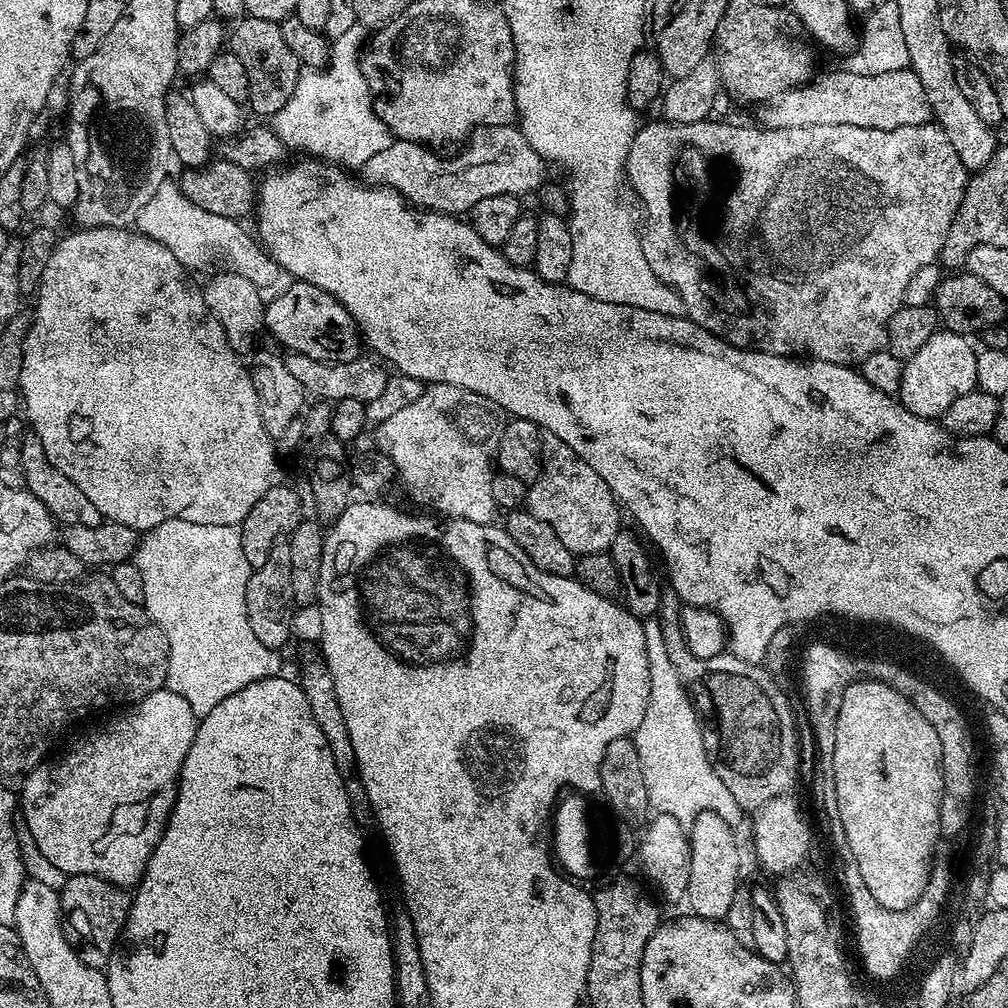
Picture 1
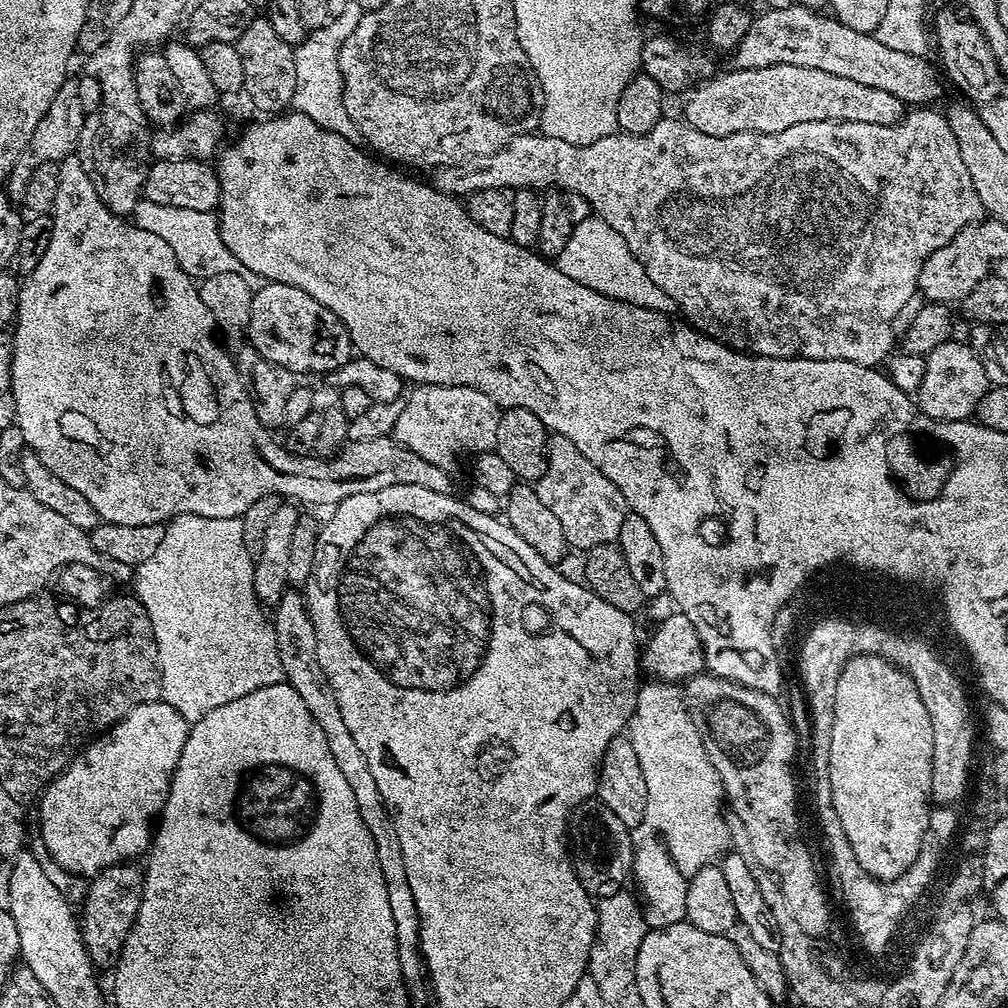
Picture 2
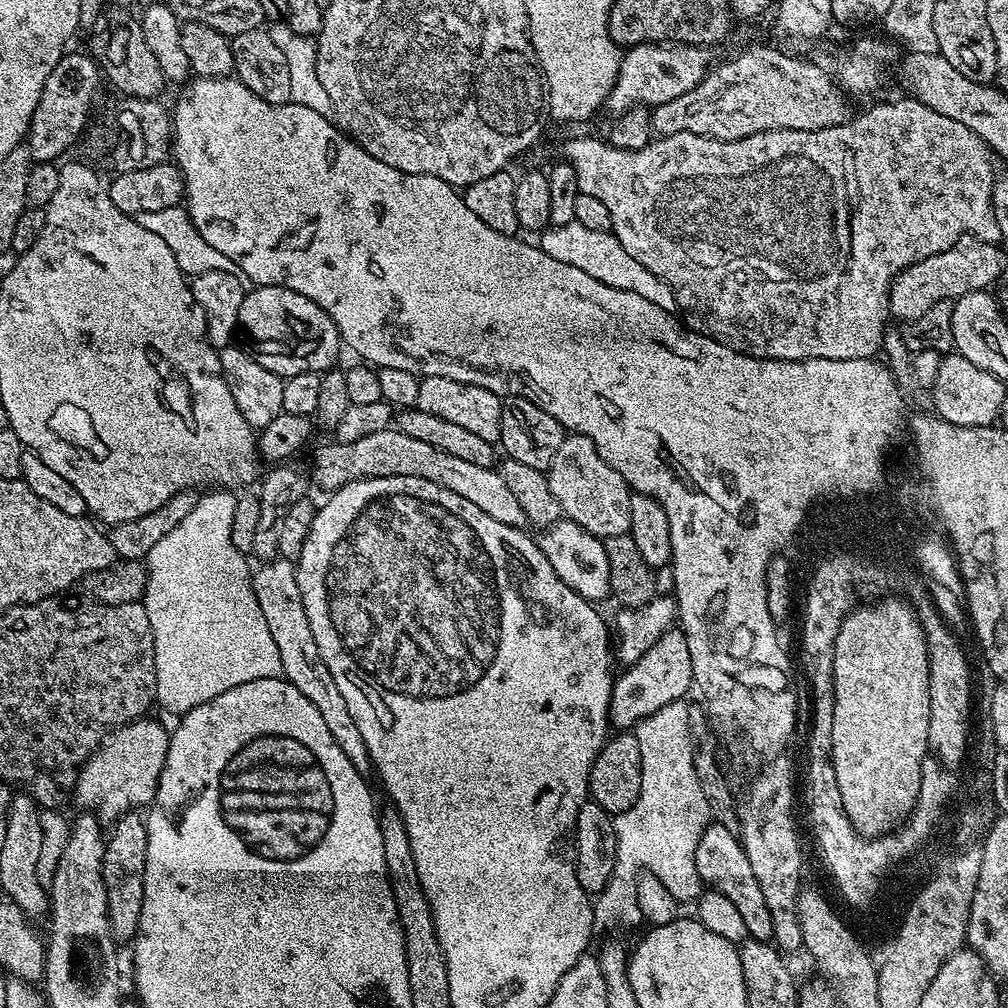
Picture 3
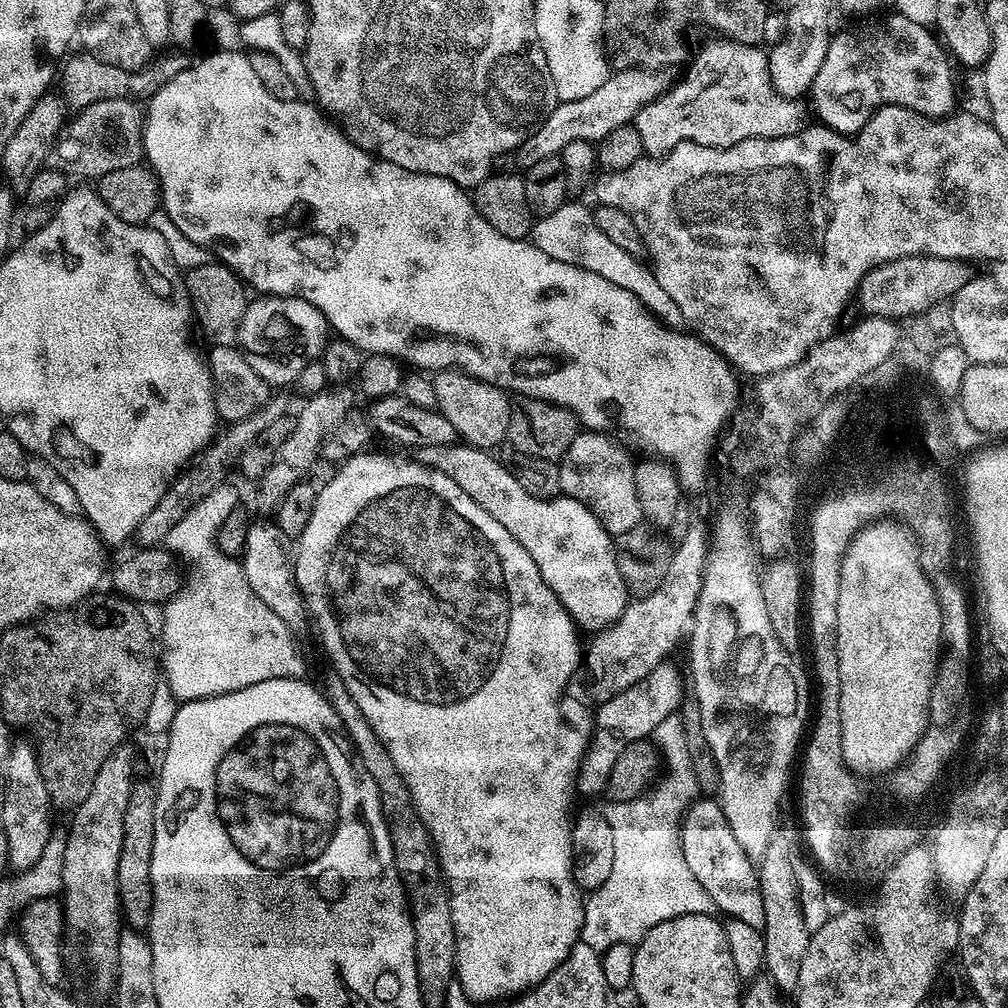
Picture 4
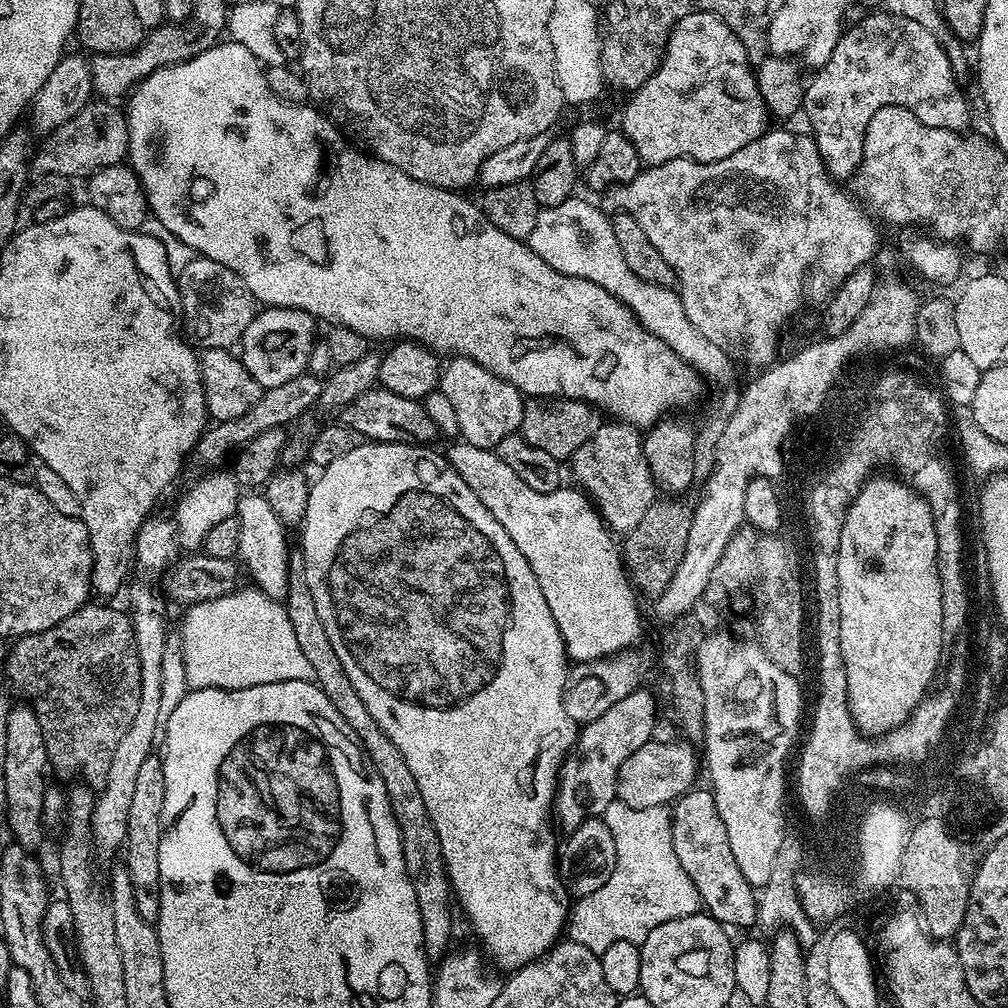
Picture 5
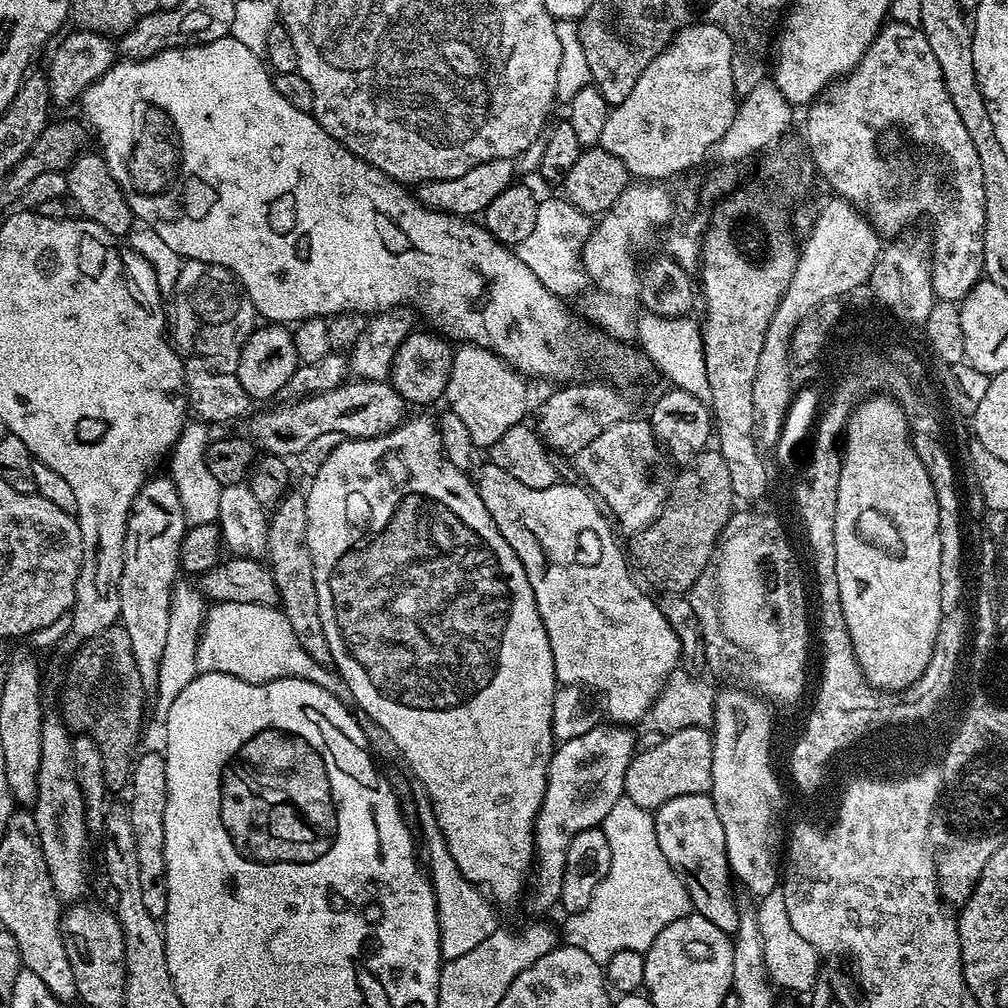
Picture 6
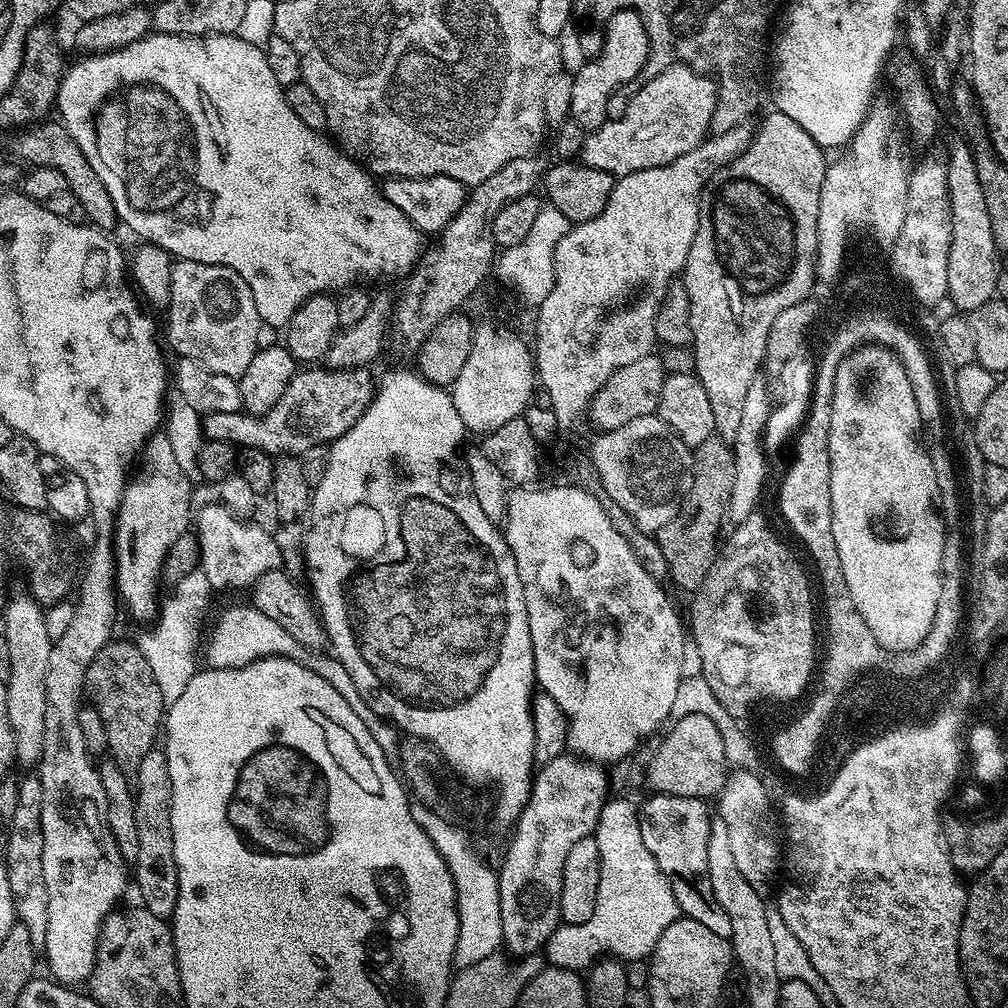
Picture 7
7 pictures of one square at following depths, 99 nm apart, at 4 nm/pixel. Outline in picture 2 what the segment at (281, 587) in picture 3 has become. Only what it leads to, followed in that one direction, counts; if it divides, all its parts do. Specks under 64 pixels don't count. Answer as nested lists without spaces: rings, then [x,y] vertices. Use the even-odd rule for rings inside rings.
[[[286,590],[280,600],[274,606],[271,613],[270,623],[274,630],[274,638],[278,642],[278,658],[282,658],[282,670],[284,680],[306,702],[306,710],[310,710],[314,722],[322,726],[322,734],[326,734],[326,742],[330,746],[330,754],[334,754],[334,763],[338,770],[342,770],[342,775],[346,778],[346,783],[350,786],[350,791],[354,794],[354,802],[358,802],[358,815],[362,817],[362,822],[366,830],[370,830],[370,838],[374,838],[374,850],[378,850],[378,866],[382,866],[382,878],[386,878],[386,894],[390,898],[390,914],[394,914],[394,926],[396,927],[396,937],[398,938],[398,966],[402,970],[404,986],[408,990],[408,995],[413,1001],[420,1000],[426,996],[426,969],[424,967],[424,956],[420,952],[420,919],[418,918],[418,906],[414,906],[414,894],[410,894],[410,882],[406,882],[406,862],[402,862],[402,846],[398,842],[398,834],[394,830],[392,816],[388,813],[388,807],[384,805],[382,794],[378,794],[378,782],[374,782],[374,777],[370,775],[370,766],[366,762],[366,757],[362,755],[362,750],[358,750],[358,742],[354,742],[353,735],[350,734],[346,721],[342,719],[342,710],[338,710],[338,702],[334,698],[334,690],[322,670],[322,665],[318,662],[318,640],[314,638],[314,622],[308,613],[308,605],[305,604],[303,595],[296,590]]]

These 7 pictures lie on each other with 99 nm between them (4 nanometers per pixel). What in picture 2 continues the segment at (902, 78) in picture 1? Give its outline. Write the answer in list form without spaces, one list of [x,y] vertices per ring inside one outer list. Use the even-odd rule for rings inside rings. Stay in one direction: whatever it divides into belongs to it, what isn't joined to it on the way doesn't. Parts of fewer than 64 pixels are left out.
[[[771,64],[765,68],[727,71],[717,80],[705,79],[696,86],[701,88],[693,87],[687,93],[682,119],[694,130],[702,130],[702,134],[729,136],[735,132],[777,132],[798,126],[798,122],[815,120],[894,124],[906,111],[894,94],[874,90],[874,86],[862,86],[862,82],[850,82],[850,78],[838,78],[838,74],[826,74],[826,70]]]

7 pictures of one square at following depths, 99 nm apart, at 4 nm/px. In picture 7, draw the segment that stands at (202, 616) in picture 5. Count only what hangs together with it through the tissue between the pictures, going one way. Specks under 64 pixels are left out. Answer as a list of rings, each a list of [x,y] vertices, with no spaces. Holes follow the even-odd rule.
[[[254,607],[226,609],[221,614],[220,621],[217,622],[216,629],[212,632],[212,637],[209,640],[207,637],[206,648],[207,644],[209,665],[212,668],[241,668],[247,664],[253,664],[256,660],[264,660],[268,656],[284,656],[287,660],[306,661],[310,670],[314,670],[322,678],[326,678],[326,682],[330,682],[330,686],[334,686],[334,690],[338,690],[338,694],[342,694],[342,698],[346,698],[350,710],[367,708],[362,694],[358,694],[358,688],[354,686],[354,680],[350,678],[350,674],[346,670],[346,666],[342,666],[342,662],[336,659],[335,655],[310,655],[309,649],[294,642],[294,638],[290,638],[290,634],[286,634],[286,630],[282,630],[282,626],[278,626],[278,622],[266,618],[266,614],[262,614]]]

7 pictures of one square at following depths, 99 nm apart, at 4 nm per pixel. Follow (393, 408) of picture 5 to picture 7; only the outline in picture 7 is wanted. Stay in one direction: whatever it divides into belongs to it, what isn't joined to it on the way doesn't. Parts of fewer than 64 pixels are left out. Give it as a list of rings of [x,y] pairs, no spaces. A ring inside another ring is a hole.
[[[308,366],[303,370],[297,371],[293,376],[292,381],[286,386],[286,394],[282,394],[282,398],[278,398],[278,402],[274,405],[265,416],[251,416],[250,413],[243,410],[235,412],[234,414],[207,414],[203,417],[204,421],[204,438],[205,440],[213,440],[214,442],[226,442],[227,444],[236,445],[237,449],[243,450],[245,448],[261,448],[263,452],[267,452],[273,458],[282,456],[299,457],[306,450],[310,450],[319,444],[328,446],[332,441],[337,440],[342,434],[346,434],[346,430],[350,430],[354,426],[354,422],[358,418],[362,418],[362,414],[370,406],[372,397],[374,395],[374,376],[372,380],[371,371],[368,368],[351,368],[350,370],[338,370],[337,368],[330,368],[327,366]]]

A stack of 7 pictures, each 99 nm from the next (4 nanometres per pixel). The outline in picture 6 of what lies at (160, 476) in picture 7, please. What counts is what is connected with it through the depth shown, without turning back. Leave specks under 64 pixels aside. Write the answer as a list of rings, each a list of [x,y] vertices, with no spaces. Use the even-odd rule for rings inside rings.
[[[151,477],[140,488],[139,494],[132,503],[128,517],[127,534],[124,535],[124,560],[122,578],[119,582],[120,626],[130,637],[134,650],[134,662],[138,662],[138,678],[142,678],[145,693],[155,693],[158,686],[159,662],[165,651],[167,630],[170,626],[170,605],[172,589],[175,587],[176,574],[180,572],[181,540],[188,529],[188,523],[182,510],[181,498],[177,488],[169,477]]]

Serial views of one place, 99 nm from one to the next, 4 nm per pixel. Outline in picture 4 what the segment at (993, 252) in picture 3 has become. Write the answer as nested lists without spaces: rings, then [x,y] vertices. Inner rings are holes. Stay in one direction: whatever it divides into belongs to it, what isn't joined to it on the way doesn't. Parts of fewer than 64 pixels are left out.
[[[903,256],[867,272],[859,291],[868,292],[864,296],[864,304],[871,315],[909,318],[935,304],[951,301],[955,293],[961,290],[962,286],[966,286],[968,280],[974,276],[974,272],[968,268],[971,267],[965,261],[955,258]]]

